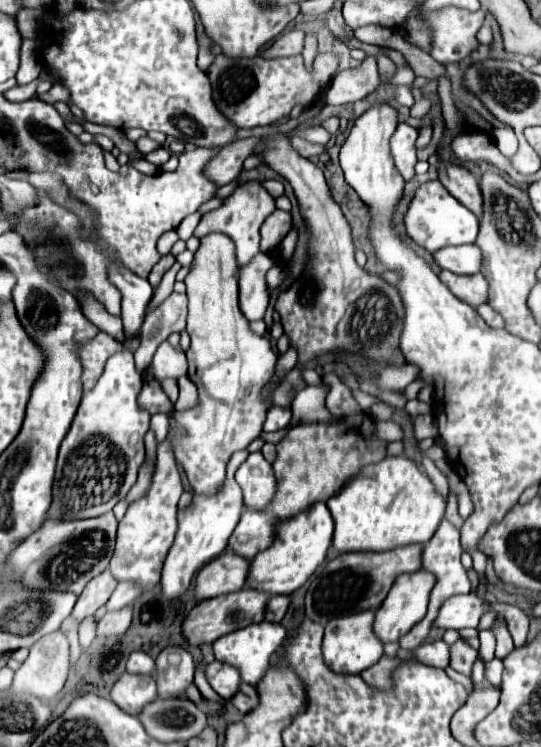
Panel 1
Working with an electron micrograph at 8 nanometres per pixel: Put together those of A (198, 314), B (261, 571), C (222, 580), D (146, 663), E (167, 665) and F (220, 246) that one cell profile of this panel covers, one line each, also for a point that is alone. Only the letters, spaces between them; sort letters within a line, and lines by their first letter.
A F
B
C
D
E

